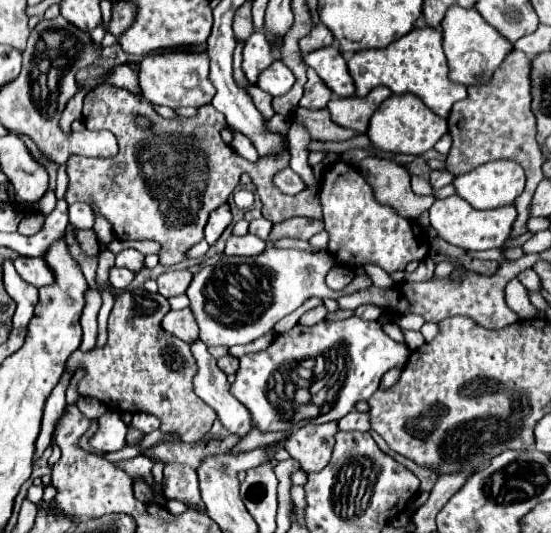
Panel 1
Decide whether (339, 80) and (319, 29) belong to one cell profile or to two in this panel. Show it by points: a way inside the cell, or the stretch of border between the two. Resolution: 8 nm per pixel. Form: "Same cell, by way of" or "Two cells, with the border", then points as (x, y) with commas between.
Two cells, with the border (304, 56), (308, 55), (311, 51), (316, 51), (317, 49), (320, 49), (321, 47), (334, 46), (336, 44)

